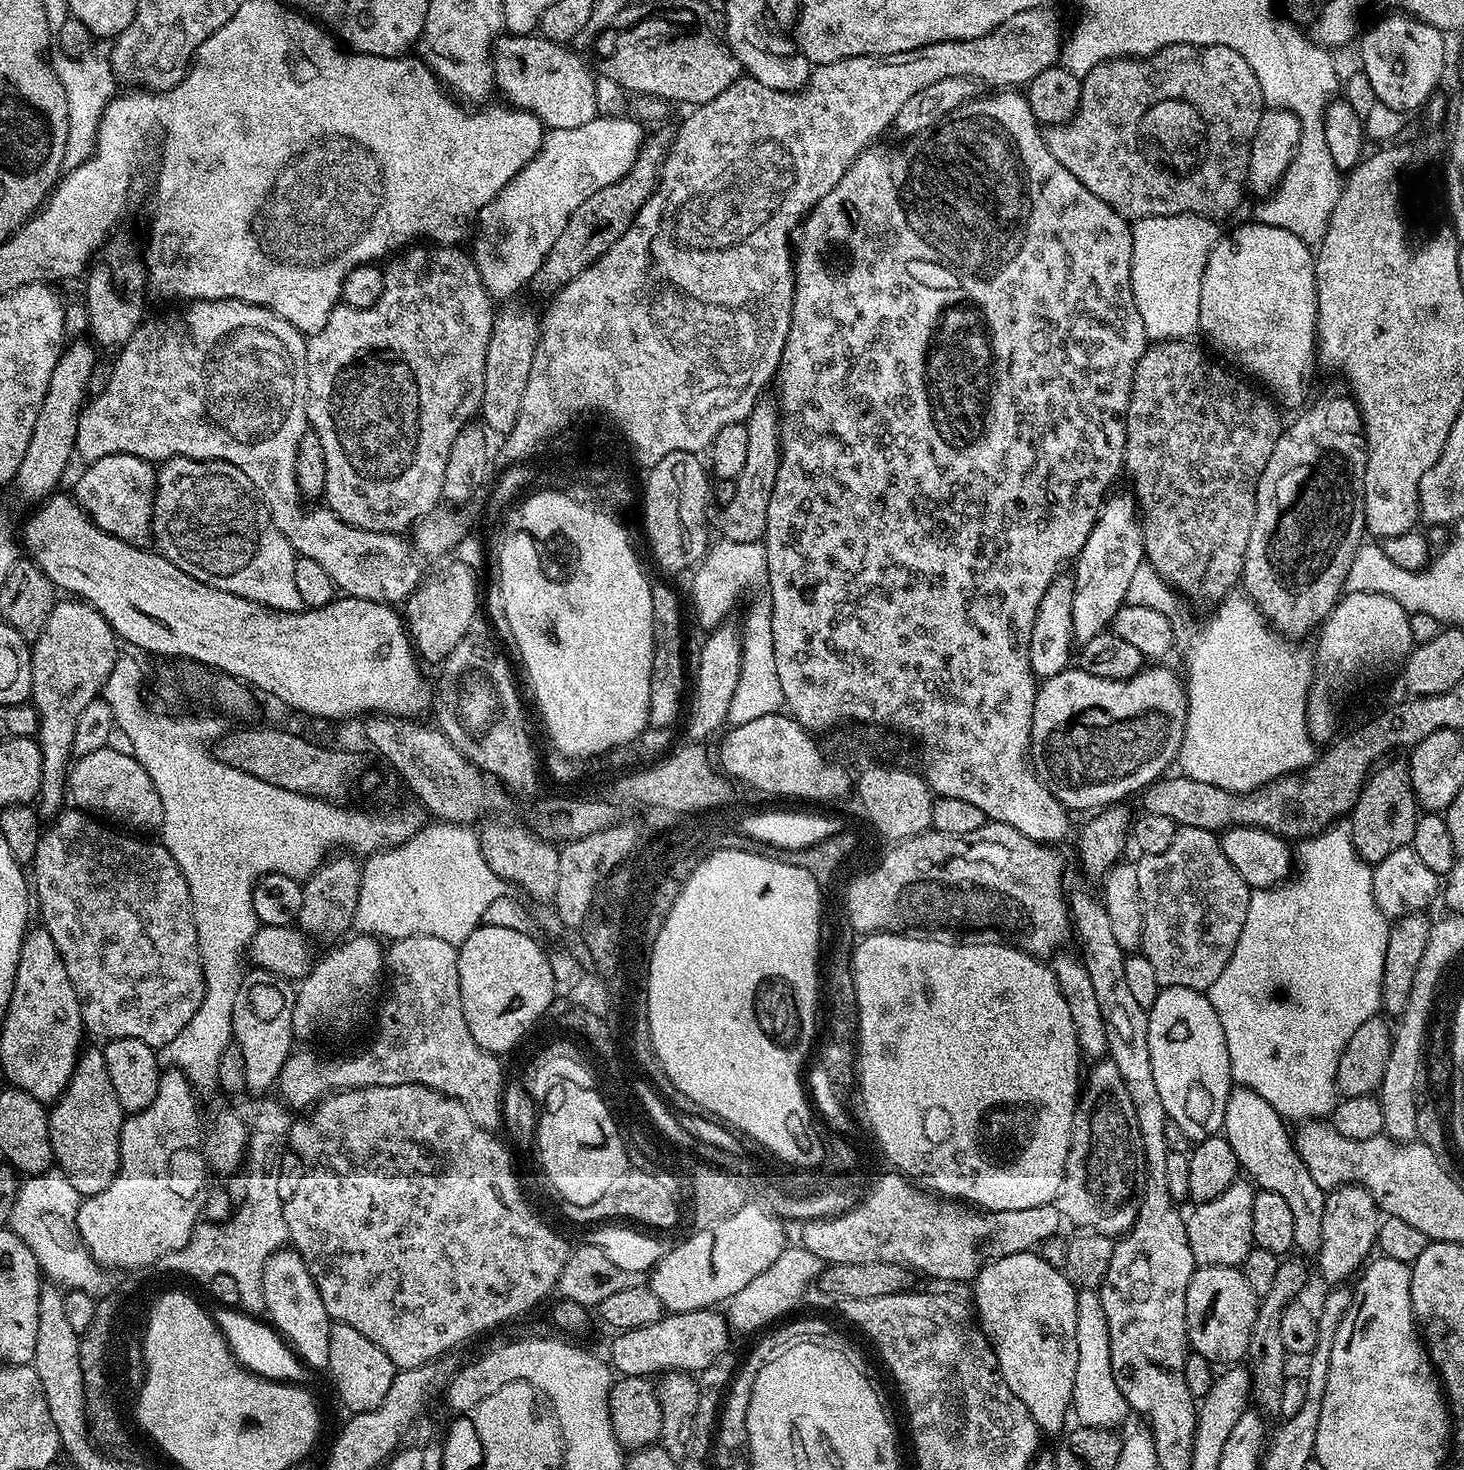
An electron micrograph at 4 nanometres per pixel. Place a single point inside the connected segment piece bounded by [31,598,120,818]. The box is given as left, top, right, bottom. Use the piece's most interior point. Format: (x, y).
(71, 660)

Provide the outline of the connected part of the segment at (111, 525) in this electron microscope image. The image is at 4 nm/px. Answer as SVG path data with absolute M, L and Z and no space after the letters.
M118 454L91 461L85 468L74 489L84 513L102 530L131 544L147 545L153 539L152 511L156 501L157 471L153 463L136 455Z

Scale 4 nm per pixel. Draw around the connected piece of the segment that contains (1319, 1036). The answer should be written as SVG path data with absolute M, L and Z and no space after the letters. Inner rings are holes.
M1337 823L1333 827L1324 829L1319 836L1301 839L1297 844L1300 845L1295 845L1294 848L1296 880L1289 879L1275 888L1261 888L1253 891L1250 910L1246 910L1246 926L1242 926L1238 946L1234 946L1234 954L1230 962L1226 962L1226 970L1218 974L1218 982L1214 982L1214 986L1208 989L1206 995L1214 1006L1214 1014L1218 1014L1218 1022L1222 1022L1222 1034L1226 1034L1233 1081L1239 1087L1254 1090L1259 1096L1266 1098L1266 1102L1270 1102L1270 1106L1274 1106L1274 1110L1278 1110L1285 1121L1307 1122L1327 1117L1336 1107L1338 1103L1336 1075L1342 1050L1346 1042L1354 1038L1354 1030L1358 1030L1362 1022L1366 1022L1381 1011L1382 974L1386 962L1386 942L1390 920L1382 914L1382 910L1378 910L1378 902L1374 902L1373 865L1367 864L1354 850L1352 830L1347 823Z

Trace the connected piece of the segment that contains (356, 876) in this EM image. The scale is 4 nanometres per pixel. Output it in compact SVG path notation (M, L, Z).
M332 854L318 866L318 870L314 870L312 876L303 881L302 906L298 917L300 931L312 938L317 936L320 940L336 942L345 935L344 931L352 928L354 909L358 906L358 890L362 882L361 867L361 861L355 855Z

